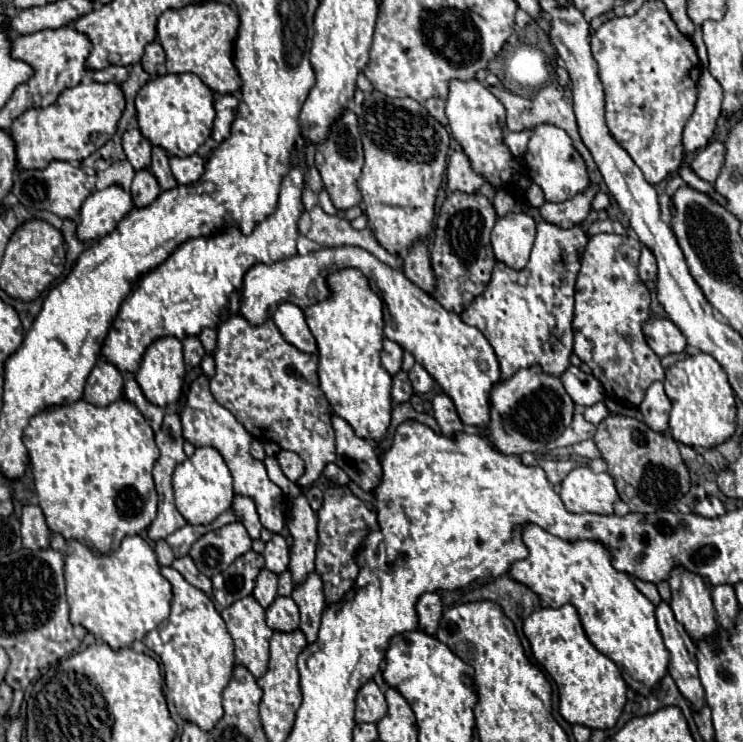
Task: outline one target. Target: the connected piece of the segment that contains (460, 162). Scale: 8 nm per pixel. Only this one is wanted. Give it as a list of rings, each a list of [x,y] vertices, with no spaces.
[[[457,149],[449,157],[447,165],[447,193],[461,191],[461,193],[475,193],[483,185],[483,179],[471,171],[471,165],[467,163],[467,157],[461,149]]]

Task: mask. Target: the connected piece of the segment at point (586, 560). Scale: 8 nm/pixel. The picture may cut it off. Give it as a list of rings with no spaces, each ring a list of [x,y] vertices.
[[[525,525],[523,541],[529,557],[515,561],[509,575],[531,587],[543,605],[559,609],[563,603],[571,603],[579,613],[589,641],[617,663],[627,685],[645,697],[651,695],[653,687],[667,675],[671,661],[657,627],[655,605],[637,591],[627,575],[611,567],[609,551],[597,541],[569,543],[537,525]]]

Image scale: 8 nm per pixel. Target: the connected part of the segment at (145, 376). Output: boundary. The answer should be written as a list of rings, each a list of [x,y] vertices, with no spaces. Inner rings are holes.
[[[175,337],[157,339],[143,355],[141,367],[135,373],[143,395],[157,407],[167,407],[179,399],[183,379],[183,347]]]

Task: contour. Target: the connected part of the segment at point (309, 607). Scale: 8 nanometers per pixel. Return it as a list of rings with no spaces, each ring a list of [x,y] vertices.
[[[311,573],[303,585],[293,589],[291,597],[301,611],[301,627],[299,629],[303,631],[307,643],[315,643],[319,627],[321,627],[321,615],[325,611],[321,577],[317,573]]]

